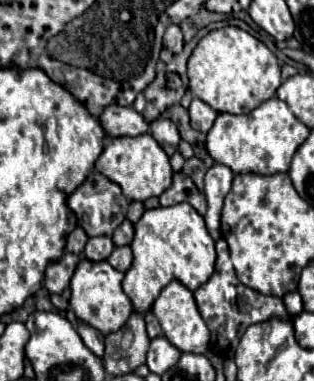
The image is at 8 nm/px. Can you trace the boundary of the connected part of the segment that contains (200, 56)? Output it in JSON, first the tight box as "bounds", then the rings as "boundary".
{"bounds":[187,26,281,114],"boundary":[[[237,26],[211,30],[203,36],[187,62],[189,90],[217,112],[243,114],[255,110],[261,102],[275,96],[281,84],[281,66],[277,56],[255,36]]]}

